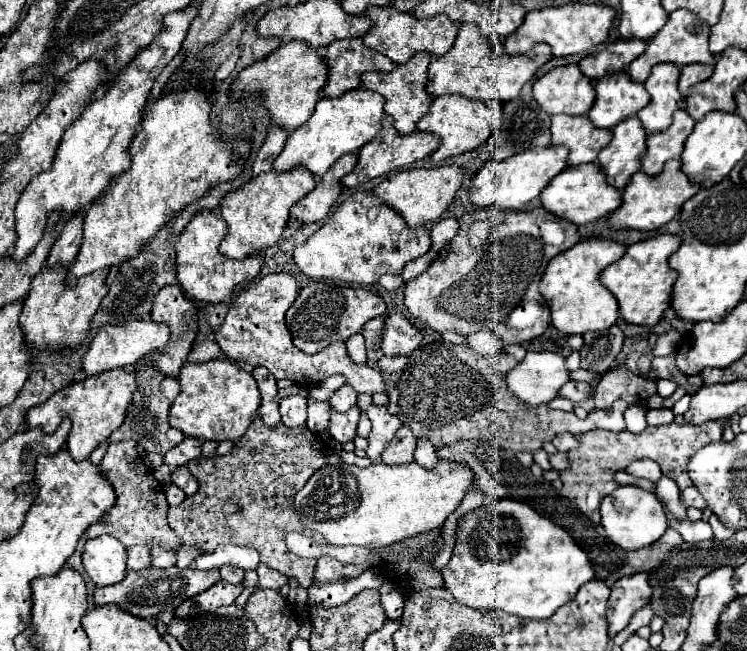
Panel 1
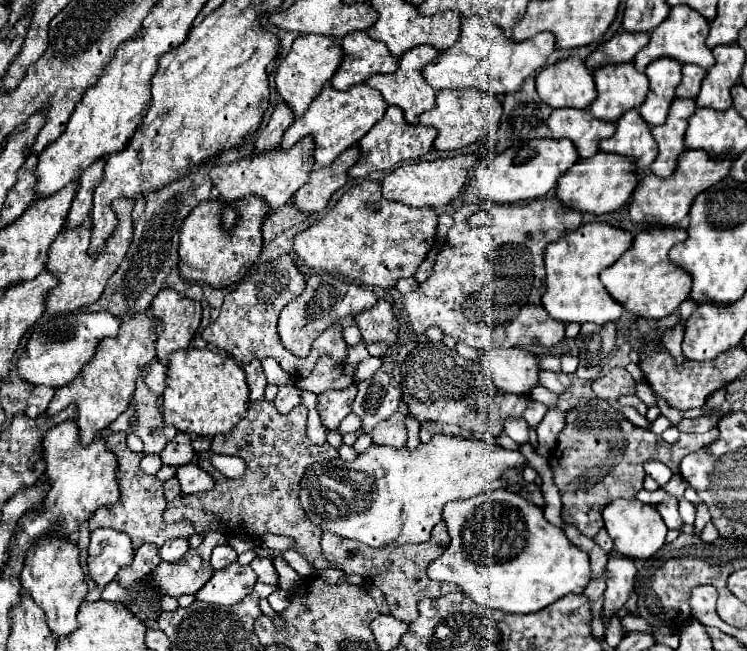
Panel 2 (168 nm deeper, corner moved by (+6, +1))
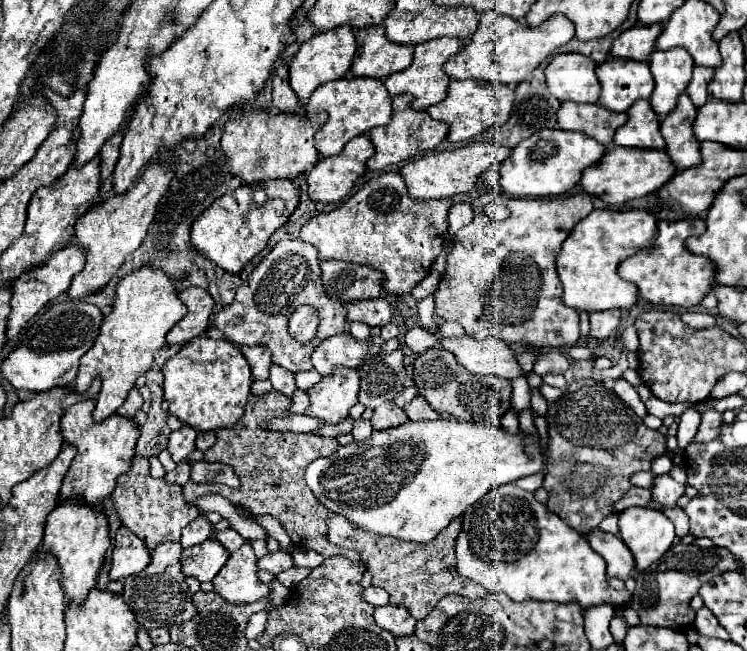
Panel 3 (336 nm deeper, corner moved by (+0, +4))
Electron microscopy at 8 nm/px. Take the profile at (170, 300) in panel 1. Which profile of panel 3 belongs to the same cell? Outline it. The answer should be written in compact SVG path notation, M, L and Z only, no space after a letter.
M186 288L180 292L180 300L186 304L188 314L166 334L166 342L172 346L182 346L200 336L206 330L214 308L214 300L204 288Z

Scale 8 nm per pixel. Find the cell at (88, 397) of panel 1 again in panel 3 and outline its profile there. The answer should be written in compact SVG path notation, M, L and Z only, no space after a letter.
M142 266L134 272L128 272L116 286L112 312L104 316L100 334L94 346L82 356L80 370L76 376L76 390L86 392L90 382L98 376L102 378L102 390L96 398L94 418L104 420L112 416L128 396L128 390L136 382L136 378L148 372L154 364L152 350L158 350L166 344L166 334L170 328L180 322L186 314L186 306L178 298L176 282L154 266Z

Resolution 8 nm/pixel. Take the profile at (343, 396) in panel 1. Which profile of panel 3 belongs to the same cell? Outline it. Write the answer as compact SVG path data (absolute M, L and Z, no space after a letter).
M348 332L326 338L312 354L312 366L322 374L332 374L334 366L358 368L368 354L368 342L352 338Z

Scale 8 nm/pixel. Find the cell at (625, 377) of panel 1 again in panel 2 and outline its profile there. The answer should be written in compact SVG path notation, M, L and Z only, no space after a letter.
M616 367L608 375L596 379L592 383L592 391L596 393L598 399L594 399L594 397L590 401L580 399L578 405L574 407L574 411L578 411L578 415L582 419L590 421L592 425L606 425L606 427L618 429L620 437L624 437L626 441L612 443L608 439L608 435L604 437L600 431L580 433L580 431L562 429L562 433L558 435L558 443L556 443L554 451L550 453L550 467L554 471L554 483L558 485L560 493L562 493L562 519L570 525L576 525L580 529L580 533L586 537L594 537L604 527L602 505L606 505L606 501L612 501L618 497L632 499L640 491L640 485L644 479L644 467L642 467L644 461L656 459L656 461L662 461L664 465L668 465L670 469L678 469L682 457L708 445L710 441L714 441L718 437L718 429L712 429L704 435L682 433L676 443L666 443L660 435L654 435L650 429L638 429L632 423L628 423L622 415L616 413L612 403L608 403L608 399L618 399L622 395L636 393L636 381L630 377L630 373L626 369Z

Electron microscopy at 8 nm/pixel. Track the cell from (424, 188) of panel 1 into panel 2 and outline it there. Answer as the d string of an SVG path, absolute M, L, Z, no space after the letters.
M456 155L450 159L436 159L436 161L422 161L410 163L394 169L382 181L382 195L390 201L404 203L408 207L442 207L448 205L466 181L468 169L476 163L474 155Z

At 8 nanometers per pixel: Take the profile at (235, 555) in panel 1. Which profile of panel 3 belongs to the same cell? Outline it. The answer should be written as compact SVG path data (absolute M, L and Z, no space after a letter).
M296 550L296 566L304 566L304 568L316 568L324 562L324 558L316 552L310 552L310 550Z

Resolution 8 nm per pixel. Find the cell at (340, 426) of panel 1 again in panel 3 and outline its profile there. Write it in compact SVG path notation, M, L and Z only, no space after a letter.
M338 366L334 374L324 376L308 390L310 406L306 408L306 416L318 418L322 424L340 424L348 418L350 408L358 402L358 390L358 370Z

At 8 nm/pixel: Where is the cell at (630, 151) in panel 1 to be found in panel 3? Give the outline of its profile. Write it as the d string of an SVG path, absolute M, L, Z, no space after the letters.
M640 100L628 110L628 122L616 130L614 144L650 150L666 148L666 142L660 136L660 118L648 100Z

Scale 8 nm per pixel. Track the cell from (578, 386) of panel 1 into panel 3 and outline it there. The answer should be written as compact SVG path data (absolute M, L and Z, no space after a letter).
M554 348L546 354L538 354L538 358L534 362L534 372L540 374L540 376L544 376L544 374L564 374L566 368L568 368L568 360L558 348Z

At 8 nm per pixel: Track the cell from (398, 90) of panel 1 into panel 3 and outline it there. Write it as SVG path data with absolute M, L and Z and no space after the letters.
M434 38L434 40L418 44L416 50L414 50L414 62L410 64L410 68L396 72L396 74L392 74L384 80L388 92L392 96L412 94L414 96L414 102L412 102L414 110L426 110L428 106L434 106L436 102L440 102L446 96L446 90L448 90L448 84L450 84L450 78L444 72L444 64L448 62L450 56L460 52L462 46L464 46L464 42L458 40L458 38Z

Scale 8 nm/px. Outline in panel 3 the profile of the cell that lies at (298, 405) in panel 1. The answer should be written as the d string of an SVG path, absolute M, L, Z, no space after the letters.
M272 364L270 366L270 382L274 386L274 390L286 394L286 396L292 396L292 392L296 390L296 384L294 384L294 374L284 370L282 366L278 364Z

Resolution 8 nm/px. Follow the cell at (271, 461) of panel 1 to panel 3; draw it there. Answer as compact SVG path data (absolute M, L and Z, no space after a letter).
M268 392L264 396L250 396L244 416L240 422L236 422L232 428L218 428L216 430L216 442L212 448L204 452L206 462L224 462L230 464L236 472L236 476L242 482L240 490L230 490L228 486L214 486L214 484L184 484L184 496L190 504L202 494L214 492L228 498L234 506L246 508L252 516L254 514L270 514L276 516L278 522L286 528L288 536L298 548L314 550L322 554L324 558L330 556L346 556L354 562L360 560L360 554L354 550L344 550L340 546L330 544L326 538L326 506L320 504L320 500L312 494L312 490L304 482L306 466L322 456L334 454L338 448L338 442L334 438L324 438L316 434L294 434L294 432L270 432L260 424L250 422L266 422L274 416L288 416L290 398L286 398L280 392Z

